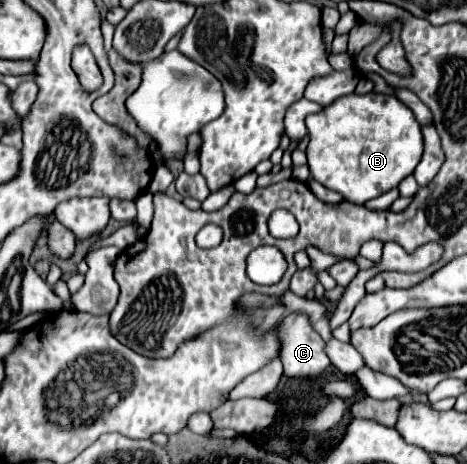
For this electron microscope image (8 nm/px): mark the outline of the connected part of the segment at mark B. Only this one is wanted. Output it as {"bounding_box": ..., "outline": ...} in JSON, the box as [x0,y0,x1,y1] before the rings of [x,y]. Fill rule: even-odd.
{"bounding_box":[306,94,422,204],"outline":[[[348,94],[326,106],[318,114],[310,114],[306,118],[308,126],[308,168],[314,180],[318,180],[322,186],[342,194],[346,202],[352,204],[364,204],[392,188],[398,188],[398,184],[414,172],[422,158],[422,132],[420,124],[414,120],[414,114],[402,104],[396,96],[384,96],[384,94]]]}

